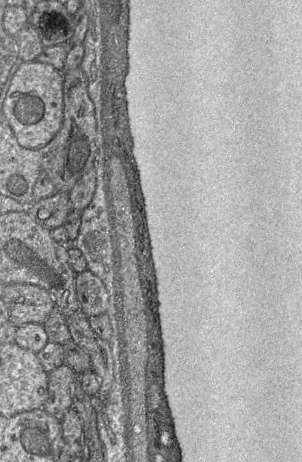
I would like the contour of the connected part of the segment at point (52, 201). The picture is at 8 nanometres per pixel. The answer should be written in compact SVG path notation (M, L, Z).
M55 192L39 201L33 201L27 207L27 213L41 226L52 231L63 226L71 211L70 196L67 192Z

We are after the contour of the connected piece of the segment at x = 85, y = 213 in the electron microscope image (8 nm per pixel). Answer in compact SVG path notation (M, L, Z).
M96 151L93 166L96 172L96 187L91 202L81 211L80 229L74 241L74 246L82 252L87 263L87 270L103 282L108 293L107 315L111 325L111 334L118 334L115 310L111 228L105 198L103 159L102 154L98 153L98 151Z

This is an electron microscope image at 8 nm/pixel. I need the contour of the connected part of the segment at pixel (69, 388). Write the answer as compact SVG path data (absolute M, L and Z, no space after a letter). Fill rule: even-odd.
M66 363L48 374L48 396L43 408L59 421L72 408L73 385L78 376Z

